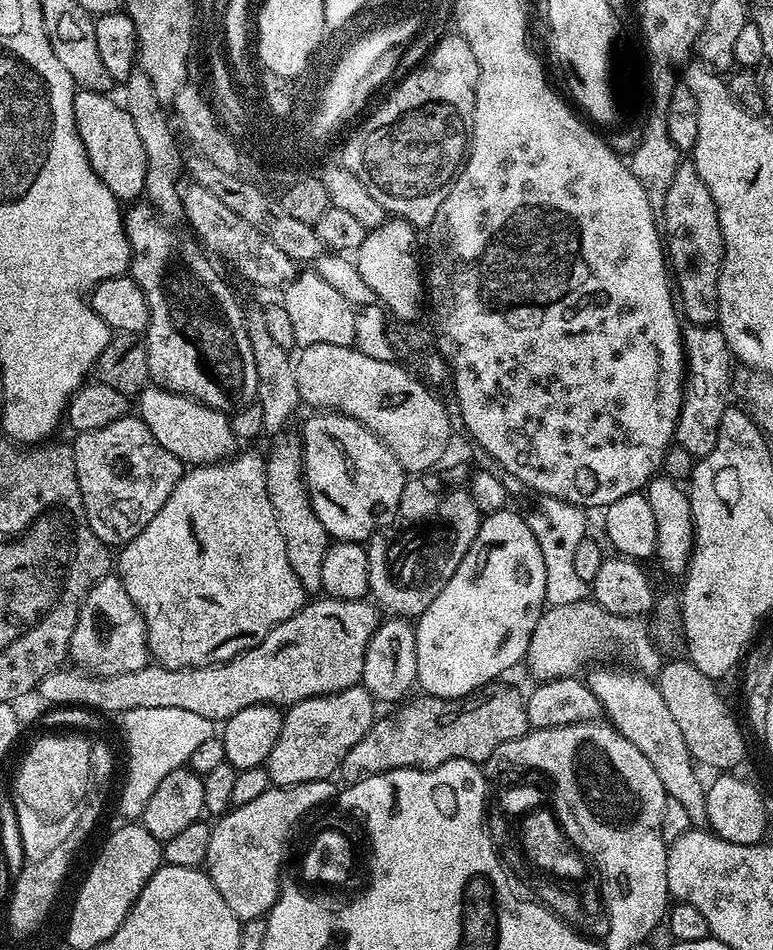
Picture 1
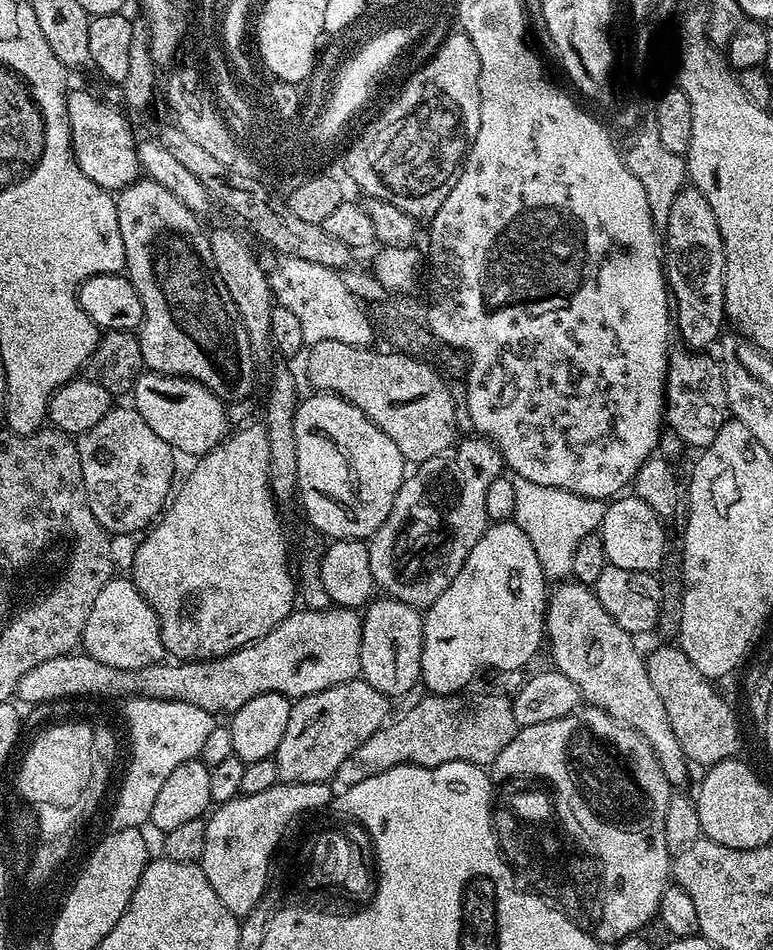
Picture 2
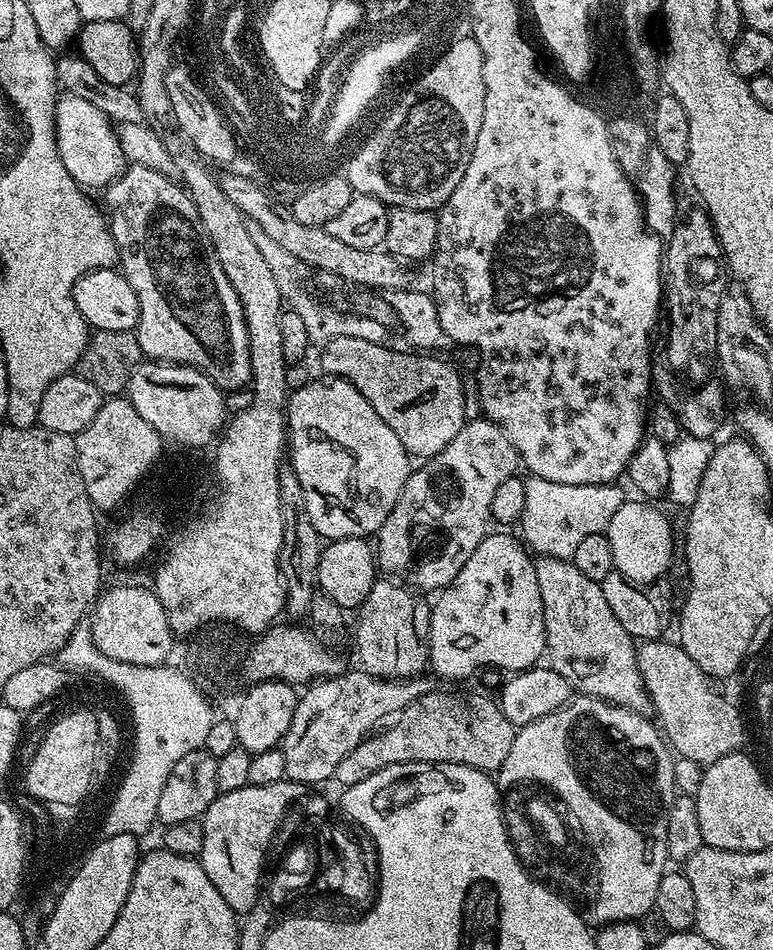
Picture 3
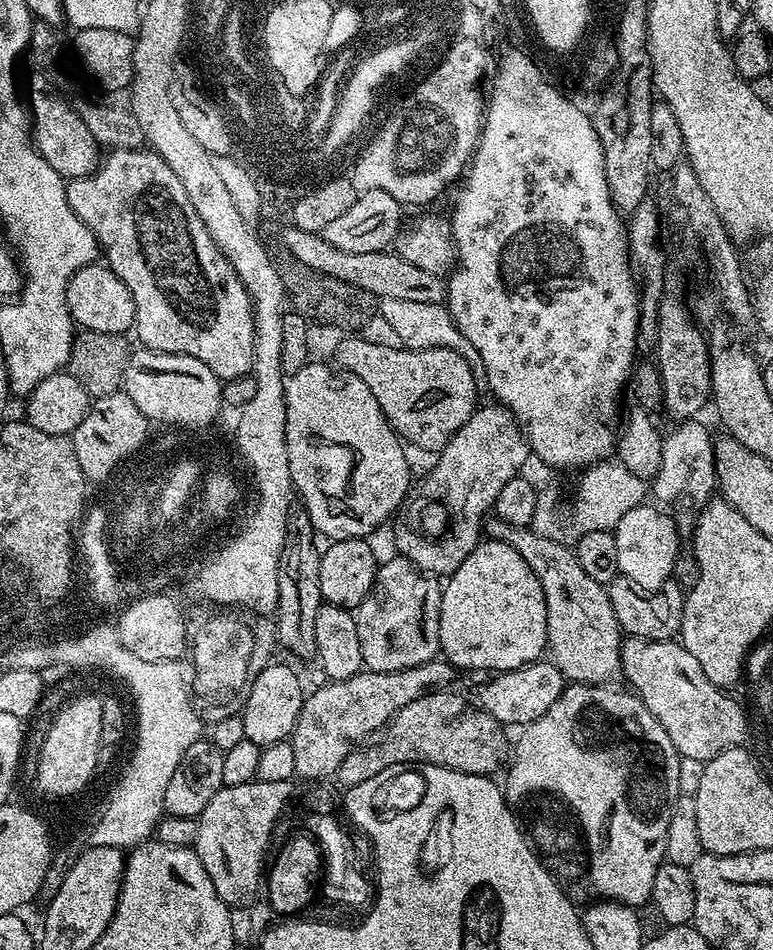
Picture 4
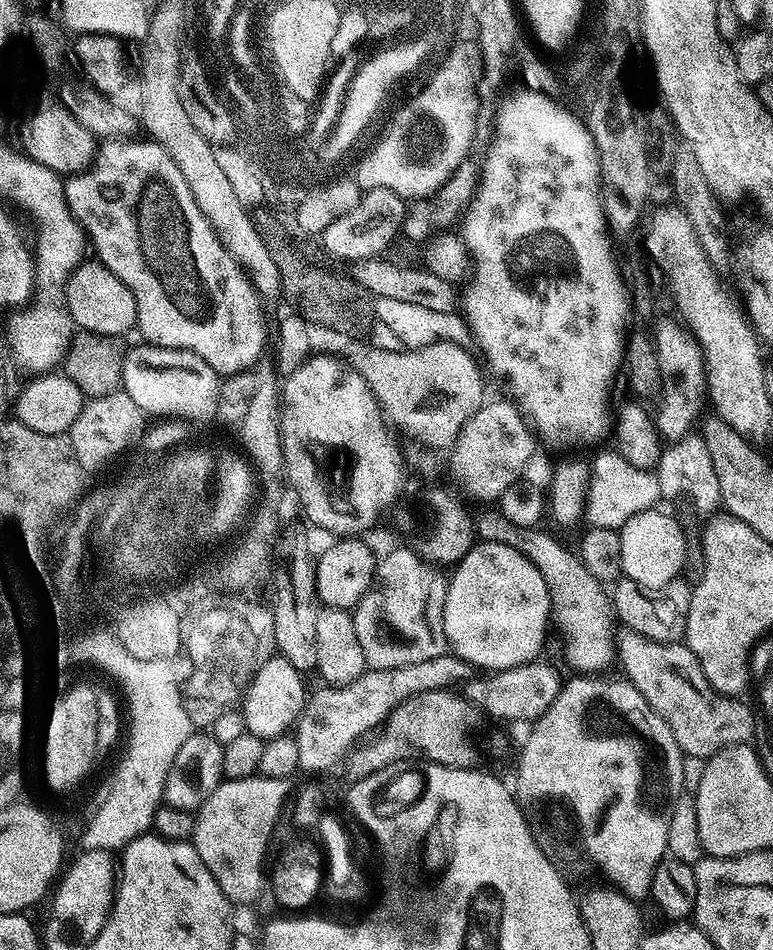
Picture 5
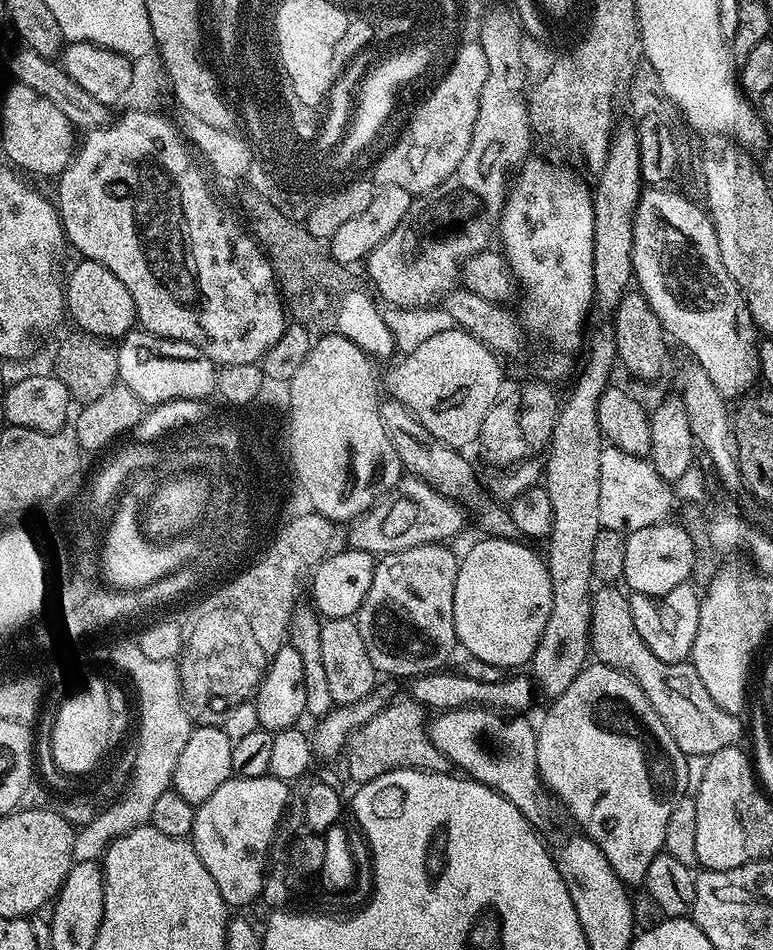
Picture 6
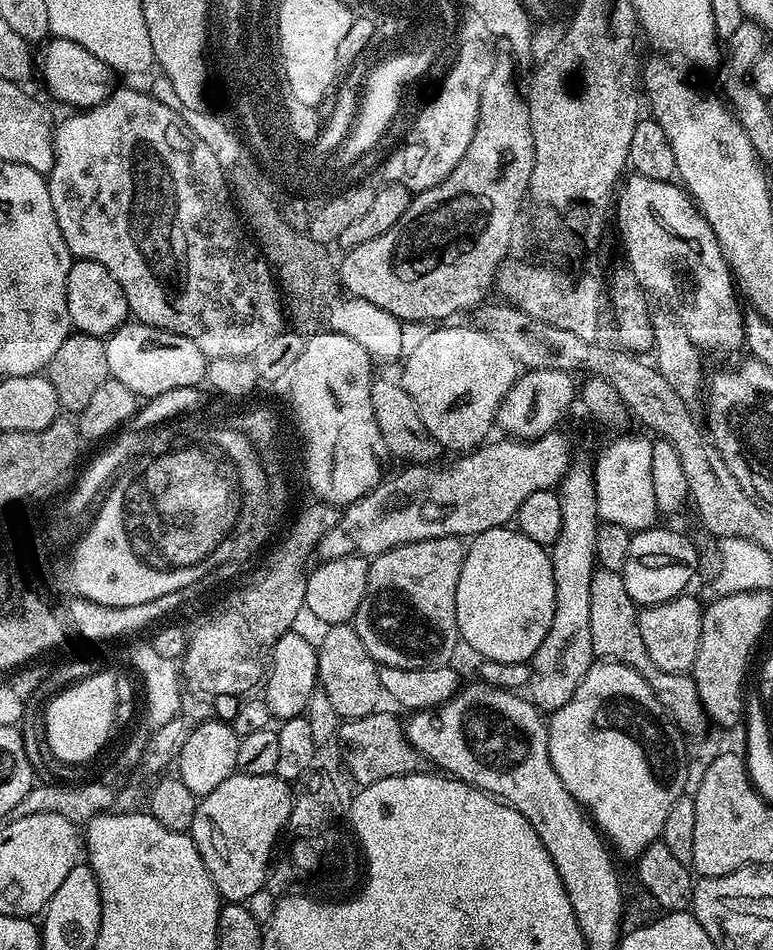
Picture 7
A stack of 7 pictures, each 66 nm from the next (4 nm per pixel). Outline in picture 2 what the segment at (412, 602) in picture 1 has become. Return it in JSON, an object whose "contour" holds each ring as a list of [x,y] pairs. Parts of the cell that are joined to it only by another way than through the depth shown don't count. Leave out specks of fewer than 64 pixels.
{"contour":[[[472,434],[469,440],[463,440],[461,439],[455,445],[450,458],[454,461],[454,466],[456,466],[456,474],[460,474],[460,472],[462,474],[470,474],[470,476],[474,476],[474,480],[466,482],[466,486],[464,486],[464,502],[452,514],[452,526],[456,530],[456,538],[458,540],[454,544],[456,550],[450,552],[450,554],[446,554],[452,560],[450,568],[446,564],[440,564],[440,568],[446,570],[444,576],[430,578],[428,588],[410,588],[410,578],[406,578],[406,576],[392,576],[390,552],[396,554],[396,546],[400,542],[400,534],[402,534],[402,530],[408,530],[404,526],[404,522],[408,518],[406,514],[396,514],[394,509],[391,509],[386,522],[382,522],[382,526],[378,526],[378,530],[367,541],[368,553],[370,554],[370,574],[374,574],[374,582],[377,589],[381,593],[387,594],[391,599],[406,602],[412,608],[427,609],[428,605],[433,604],[444,593],[446,586],[450,586],[450,582],[454,582],[458,570],[462,570],[462,566],[466,562],[470,550],[474,550],[474,542],[478,542],[478,538],[482,538],[482,534],[490,523],[488,519],[488,487],[490,486],[490,482],[494,482],[494,478],[502,475],[506,465],[500,456],[500,451],[496,449],[496,445],[491,440],[485,440],[479,434]]]}

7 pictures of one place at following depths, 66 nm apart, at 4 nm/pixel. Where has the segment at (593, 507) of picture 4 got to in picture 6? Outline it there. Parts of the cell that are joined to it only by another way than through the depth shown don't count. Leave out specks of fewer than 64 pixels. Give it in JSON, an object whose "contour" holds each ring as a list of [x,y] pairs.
{"contour":[[[611,446],[605,447],[600,458],[600,511],[601,527],[630,533],[646,526],[663,523],[669,516],[674,496],[669,485],[654,470],[645,457],[626,454]]]}

